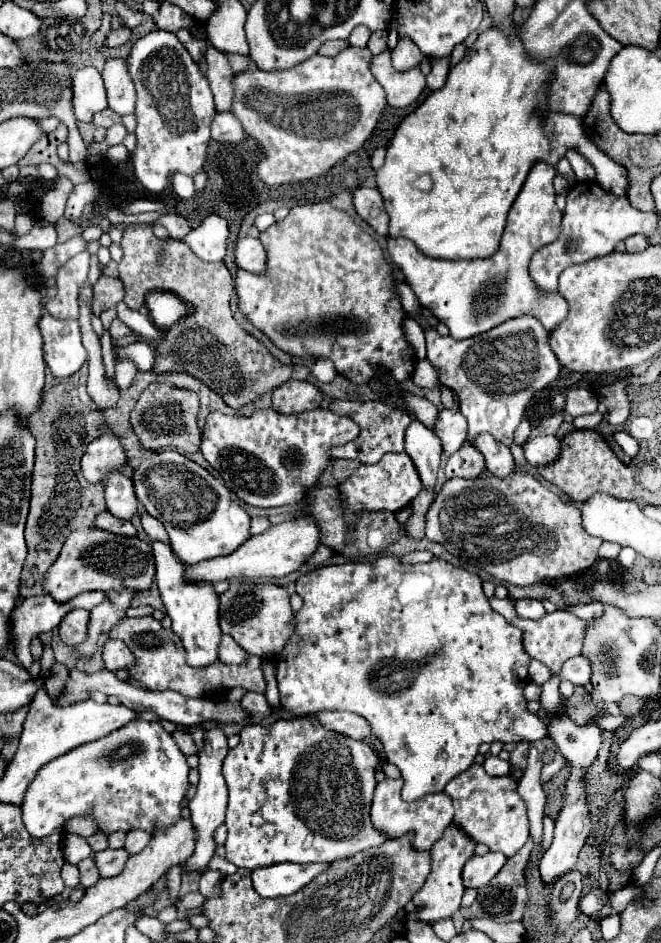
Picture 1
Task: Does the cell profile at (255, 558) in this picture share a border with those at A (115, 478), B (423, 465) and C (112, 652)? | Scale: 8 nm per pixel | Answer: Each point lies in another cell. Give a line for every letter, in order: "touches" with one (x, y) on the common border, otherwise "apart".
A: apart
B: apart
C: apart

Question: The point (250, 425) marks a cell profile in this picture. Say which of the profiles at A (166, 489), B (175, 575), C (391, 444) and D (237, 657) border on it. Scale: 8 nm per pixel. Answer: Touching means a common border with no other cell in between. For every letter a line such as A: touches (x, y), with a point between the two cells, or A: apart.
A: touches (231, 490)
B: apart
C: touches (348, 418)
D: apart

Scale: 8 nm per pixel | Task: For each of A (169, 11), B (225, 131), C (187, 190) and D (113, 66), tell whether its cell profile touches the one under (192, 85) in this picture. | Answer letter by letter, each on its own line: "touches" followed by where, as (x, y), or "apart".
A: touches (165, 30)
B: touches (210, 125)
C: touches (180, 173)
D: touches (133, 84)

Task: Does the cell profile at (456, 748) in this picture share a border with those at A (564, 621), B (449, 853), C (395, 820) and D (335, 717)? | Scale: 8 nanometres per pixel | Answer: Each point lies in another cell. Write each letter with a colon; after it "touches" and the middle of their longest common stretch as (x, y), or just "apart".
A: touches (510, 624)
B: apart
C: touches (415, 800)
D: touches (347, 711)

